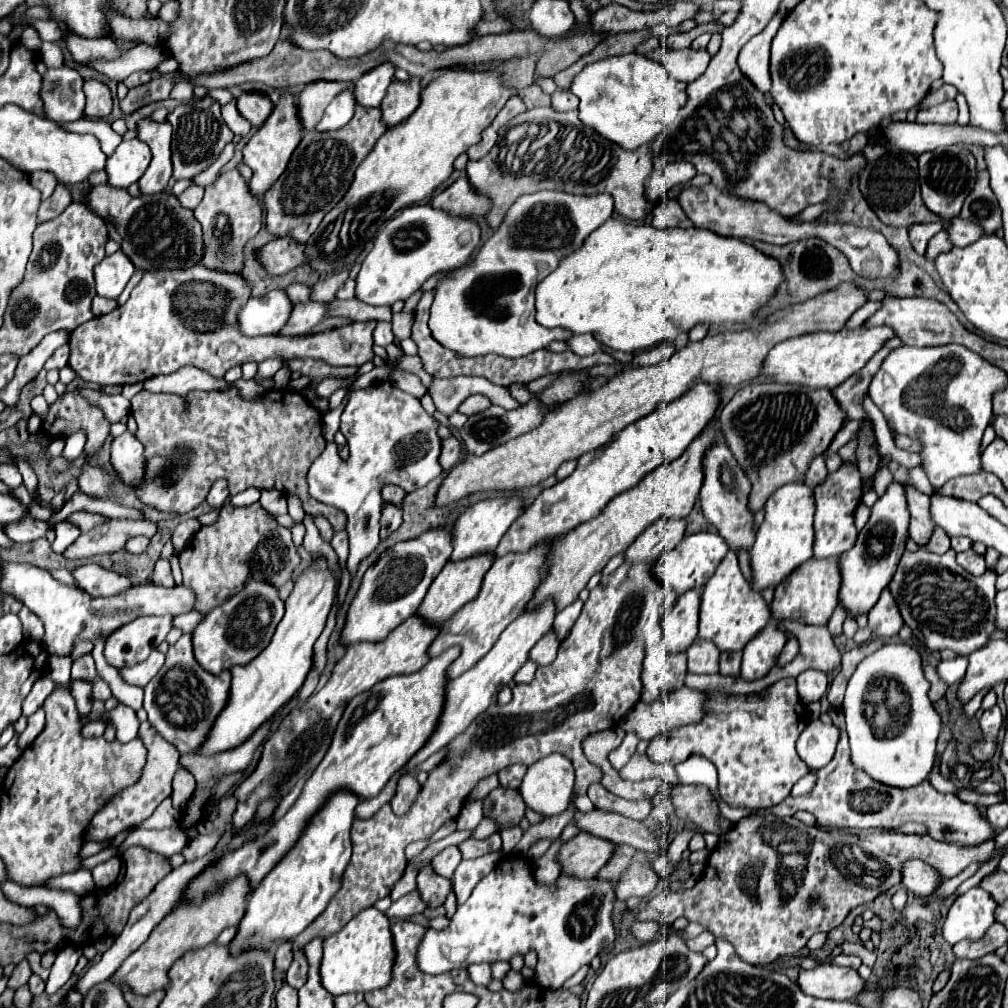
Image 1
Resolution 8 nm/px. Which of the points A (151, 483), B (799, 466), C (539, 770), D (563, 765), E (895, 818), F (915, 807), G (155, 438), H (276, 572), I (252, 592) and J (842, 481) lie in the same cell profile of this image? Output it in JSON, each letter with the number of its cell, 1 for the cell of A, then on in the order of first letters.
{"A":1,"B":2,"C":3,"D":3,"E":4,"F":4,"G":1,"H":5,"I":6,"J":7}

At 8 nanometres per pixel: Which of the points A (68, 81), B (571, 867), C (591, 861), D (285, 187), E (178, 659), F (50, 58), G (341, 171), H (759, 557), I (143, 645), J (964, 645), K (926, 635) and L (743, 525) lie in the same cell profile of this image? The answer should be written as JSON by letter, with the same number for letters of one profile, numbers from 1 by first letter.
{"A":1,"B":2,"C":2,"D":3,"E":4,"F":5,"G":3,"H":6,"I":7,"J":8,"K":8,"L":9}

